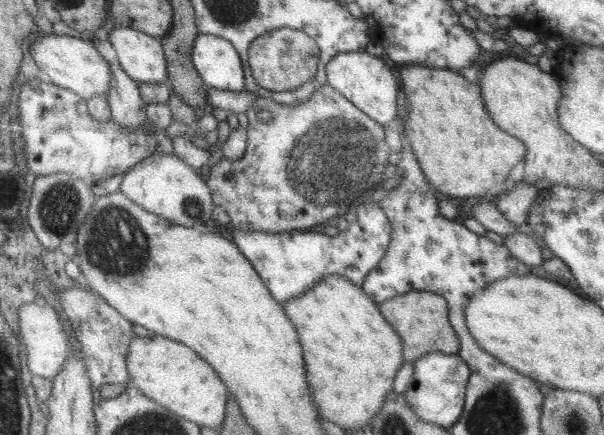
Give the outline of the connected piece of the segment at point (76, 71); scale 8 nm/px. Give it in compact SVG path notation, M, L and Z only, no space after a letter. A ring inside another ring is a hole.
M52 33L32 39L29 52L40 70L50 78L52 83L73 90L86 100L98 95L109 97L109 86L113 82L113 69L106 58L96 50L94 42L66 34Z

